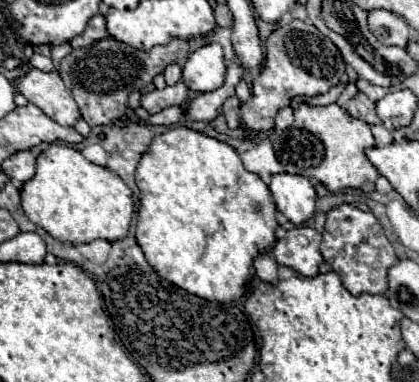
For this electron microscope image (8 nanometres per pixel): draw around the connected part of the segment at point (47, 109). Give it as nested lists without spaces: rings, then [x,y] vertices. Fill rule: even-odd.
[[[30,69],[30,71],[22,77],[22,81],[18,83],[18,91],[20,91],[30,103],[34,103],[36,107],[40,107],[50,119],[54,119],[54,121],[60,123],[60,125],[76,125],[76,121],[80,119],[80,109],[78,109],[78,105],[76,105],[76,101],[74,101],[74,97],[72,97],[70,89],[66,89],[66,85],[62,83],[62,79],[60,79],[60,75],[58,75],[56,71],[44,73],[44,71],[40,71],[40,69]]]

